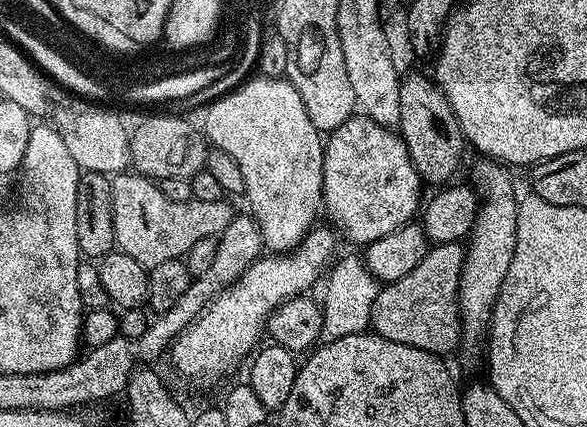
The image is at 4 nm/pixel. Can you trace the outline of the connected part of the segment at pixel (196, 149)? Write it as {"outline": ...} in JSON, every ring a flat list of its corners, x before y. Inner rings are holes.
{"outline":[[151,115,130,132,130,155,132,168,140,175,154,181,167,177,191,179,204,170,209,150,204,134,197,130,184,116]]}

